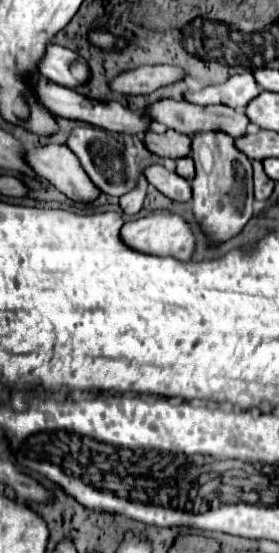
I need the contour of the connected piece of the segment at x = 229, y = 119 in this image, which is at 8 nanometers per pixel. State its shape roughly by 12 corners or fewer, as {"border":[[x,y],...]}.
{"border":[[158,100],[144,114],[188,134],[246,134],[248,118],[228,106]]}

